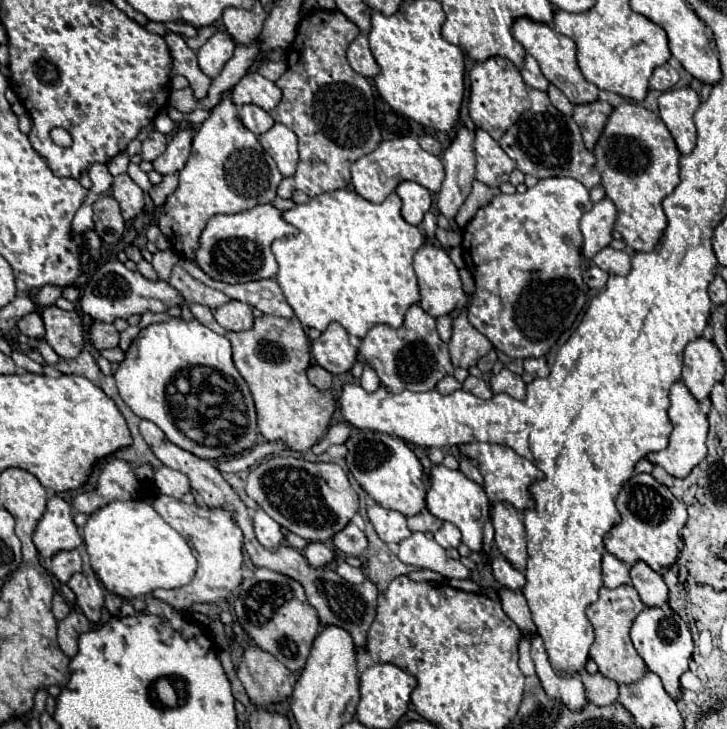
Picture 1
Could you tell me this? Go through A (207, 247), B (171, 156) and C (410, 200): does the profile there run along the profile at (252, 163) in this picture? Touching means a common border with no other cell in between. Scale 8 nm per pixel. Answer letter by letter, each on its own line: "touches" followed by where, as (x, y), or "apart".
A: touches (223, 213)
B: touches (190, 150)
C: apart

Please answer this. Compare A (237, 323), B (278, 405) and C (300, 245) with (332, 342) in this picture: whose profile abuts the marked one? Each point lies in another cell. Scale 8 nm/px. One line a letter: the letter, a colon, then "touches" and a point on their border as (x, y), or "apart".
A: apart
B: touches (310, 353)
C: touches (341, 326)

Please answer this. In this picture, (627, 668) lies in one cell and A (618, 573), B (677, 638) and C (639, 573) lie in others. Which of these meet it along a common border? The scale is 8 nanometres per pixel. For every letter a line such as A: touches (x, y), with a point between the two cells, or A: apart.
A: touches (616, 586)
B: touches (633, 643)
C: touches (637, 594)

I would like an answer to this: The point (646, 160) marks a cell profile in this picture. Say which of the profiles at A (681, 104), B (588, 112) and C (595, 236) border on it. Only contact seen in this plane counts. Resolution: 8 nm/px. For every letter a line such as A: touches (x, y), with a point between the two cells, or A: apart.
A: touches (669, 132)
B: touches (603, 129)
C: touches (616, 210)

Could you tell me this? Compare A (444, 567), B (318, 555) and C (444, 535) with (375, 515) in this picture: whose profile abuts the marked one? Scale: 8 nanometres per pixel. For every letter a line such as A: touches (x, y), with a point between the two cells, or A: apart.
A: touches (404, 538)
B: apart
C: apart

